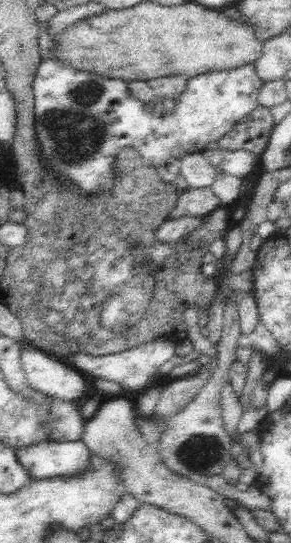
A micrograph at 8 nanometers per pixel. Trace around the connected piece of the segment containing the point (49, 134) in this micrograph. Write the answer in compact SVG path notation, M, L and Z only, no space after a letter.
M58 58L41 61L35 78L33 78L34 117L33 139L37 143L38 158L42 168L52 178L76 186L80 194L109 192L115 186L115 162L119 154L127 148L135 149L141 157L157 169L159 178L165 184L175 185L180 173L182 158L192 153L203 152L210 143L223 140L232 132L233 126L239 124L258 104L259 90L263 82L257 75L253 64L234 70L223 70L198 75L187 80L187 86L177 96L170 111L155 115L150 106L137 100L130 92L125 80L109 79L95 72L72 68Z

